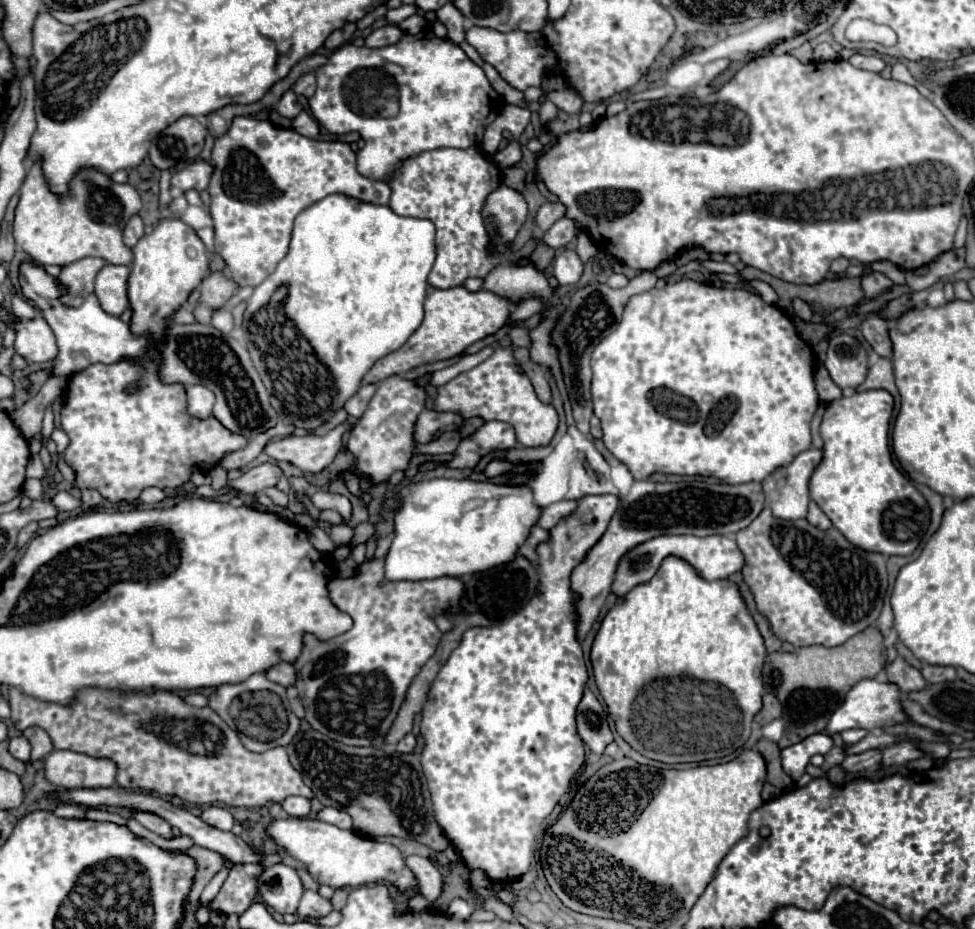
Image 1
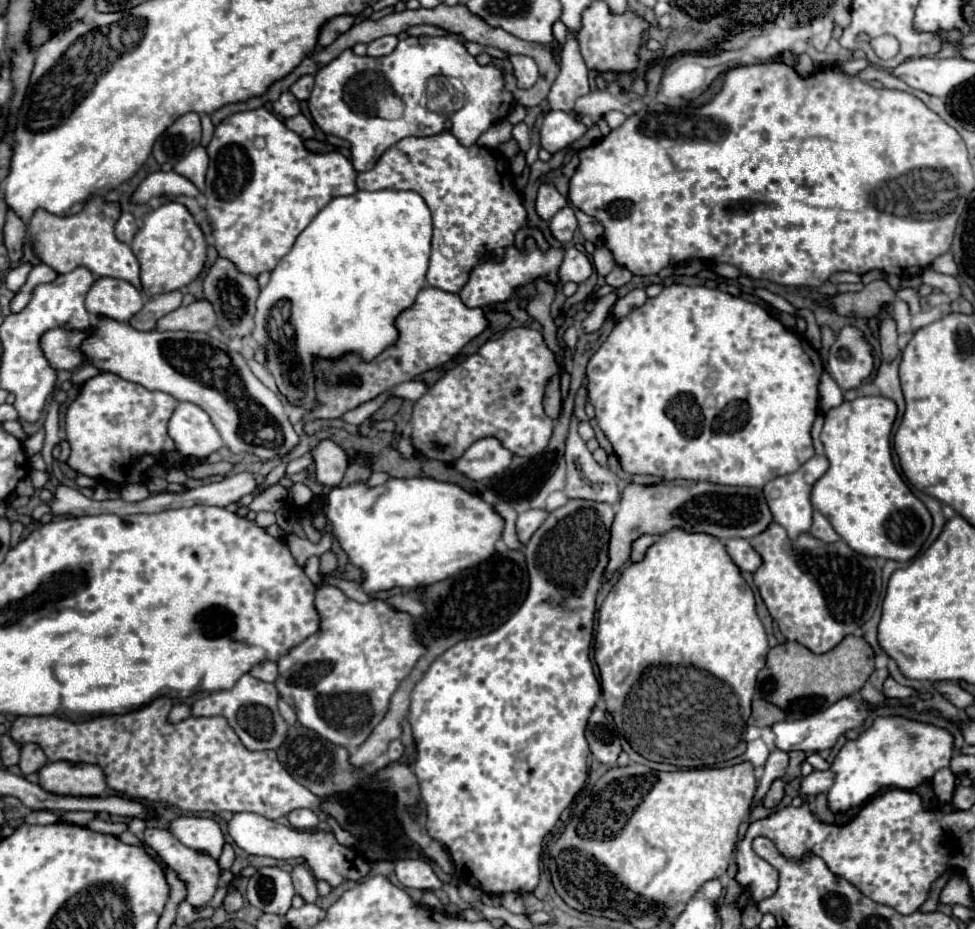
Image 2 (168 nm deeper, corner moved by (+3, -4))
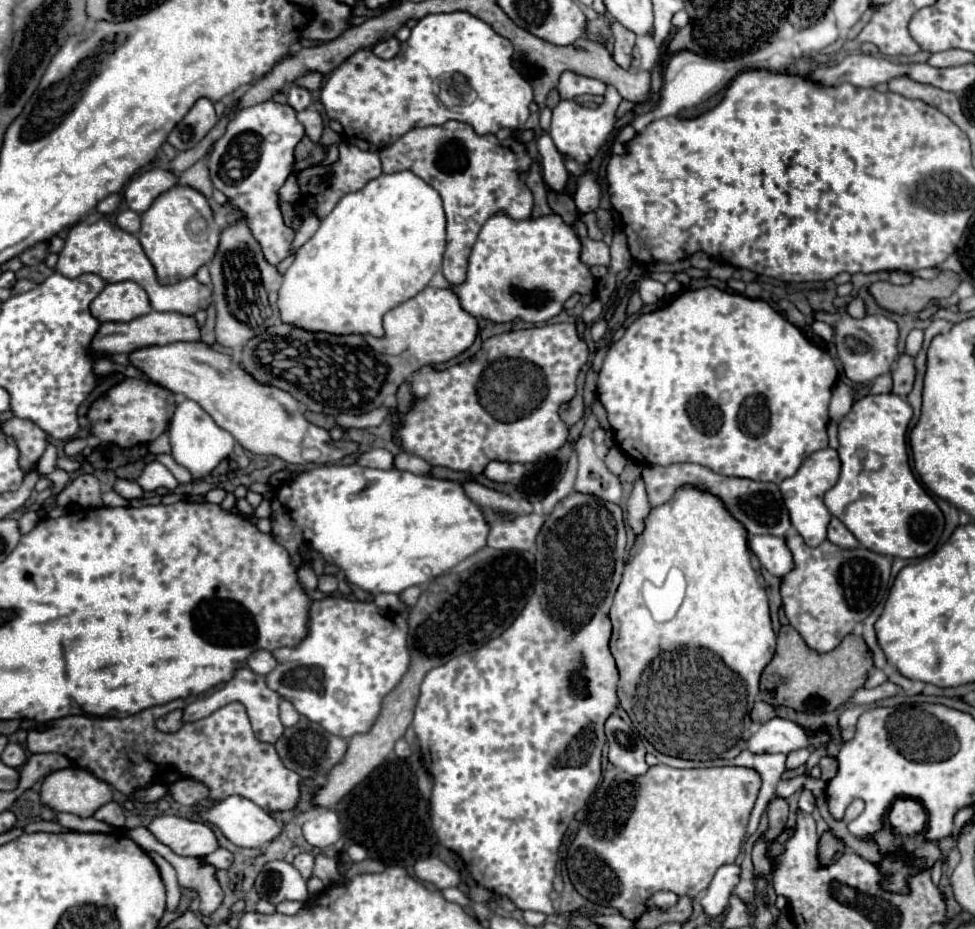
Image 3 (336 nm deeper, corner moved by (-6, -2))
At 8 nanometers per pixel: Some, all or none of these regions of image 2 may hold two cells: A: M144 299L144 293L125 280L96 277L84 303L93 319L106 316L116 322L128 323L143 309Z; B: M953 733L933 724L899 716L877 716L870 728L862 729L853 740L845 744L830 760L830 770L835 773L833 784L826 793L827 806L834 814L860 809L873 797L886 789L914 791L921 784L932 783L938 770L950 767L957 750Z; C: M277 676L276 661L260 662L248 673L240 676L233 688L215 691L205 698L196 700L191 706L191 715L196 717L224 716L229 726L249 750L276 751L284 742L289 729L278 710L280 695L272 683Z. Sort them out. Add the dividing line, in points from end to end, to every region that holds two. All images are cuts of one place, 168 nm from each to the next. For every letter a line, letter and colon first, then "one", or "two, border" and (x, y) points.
A: one
B: one
C: two, border (247, 673), (259, 679), (271, 683)

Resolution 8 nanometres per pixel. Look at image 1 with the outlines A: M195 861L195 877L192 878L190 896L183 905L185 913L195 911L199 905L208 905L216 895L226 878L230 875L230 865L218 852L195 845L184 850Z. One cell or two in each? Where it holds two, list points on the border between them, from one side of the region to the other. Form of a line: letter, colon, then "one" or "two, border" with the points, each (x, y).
A: two, border (228, 865), (225, 865), (203, 887), (198, 898), (199, 904)

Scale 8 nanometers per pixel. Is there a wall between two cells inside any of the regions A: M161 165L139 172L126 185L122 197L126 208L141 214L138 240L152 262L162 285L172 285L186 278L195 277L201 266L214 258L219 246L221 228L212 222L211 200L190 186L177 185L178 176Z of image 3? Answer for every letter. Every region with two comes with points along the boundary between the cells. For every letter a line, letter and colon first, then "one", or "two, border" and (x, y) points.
A: two, border (176, 185), (164, 191), (141, 215)

